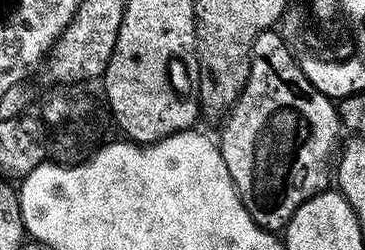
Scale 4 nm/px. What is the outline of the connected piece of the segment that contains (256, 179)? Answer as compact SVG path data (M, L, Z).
M277 28L268 29L259 35L254 45L247 85L221 126L222 158L228 167L228 175L232 175L238 198L244 203L248 215L252 215L256 224L267 231L285 230L294 212L308 198L327 188L326 164L330 161L334 144L335 149L339 144L340 122L335 102L308 81L299 65L299 58L290 54L286 44L287 38Z

